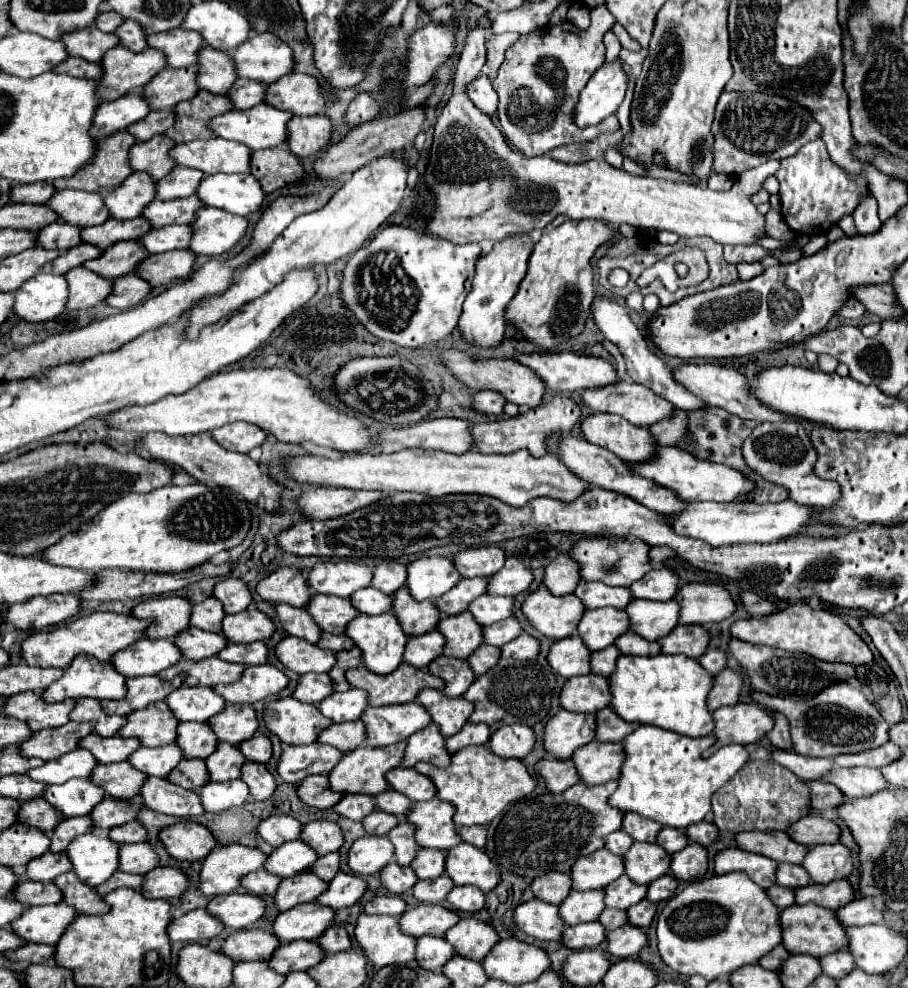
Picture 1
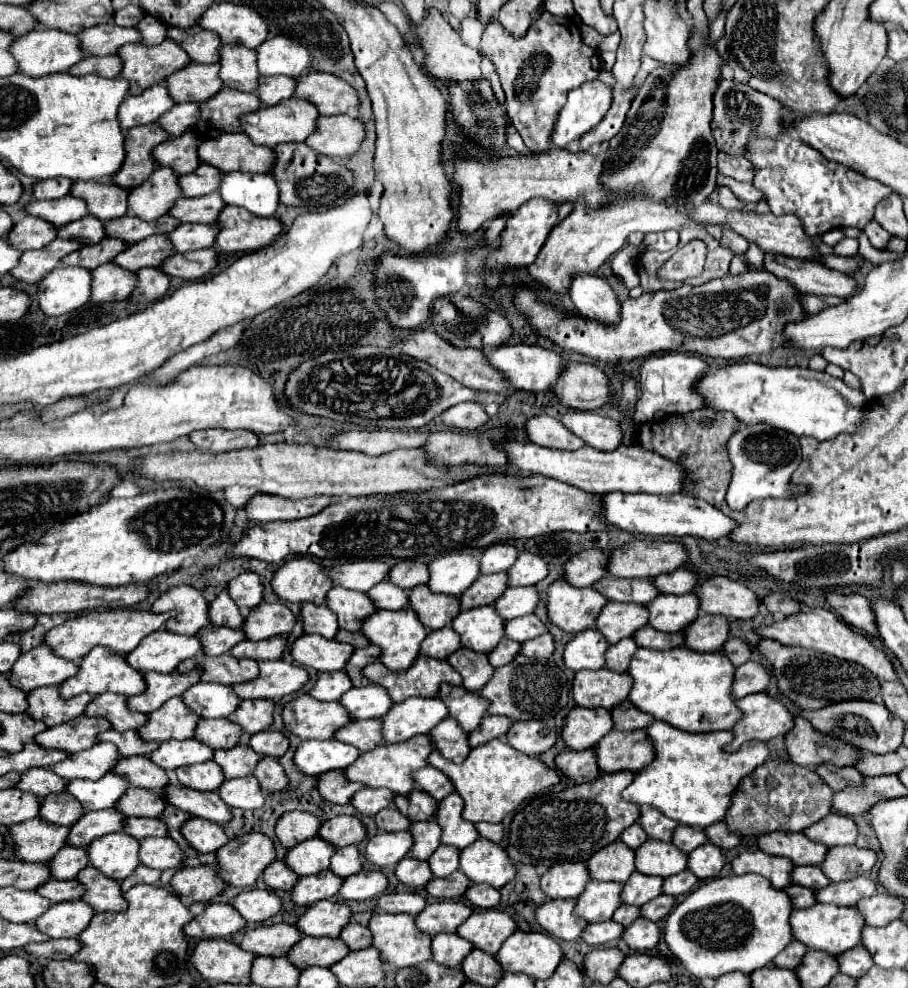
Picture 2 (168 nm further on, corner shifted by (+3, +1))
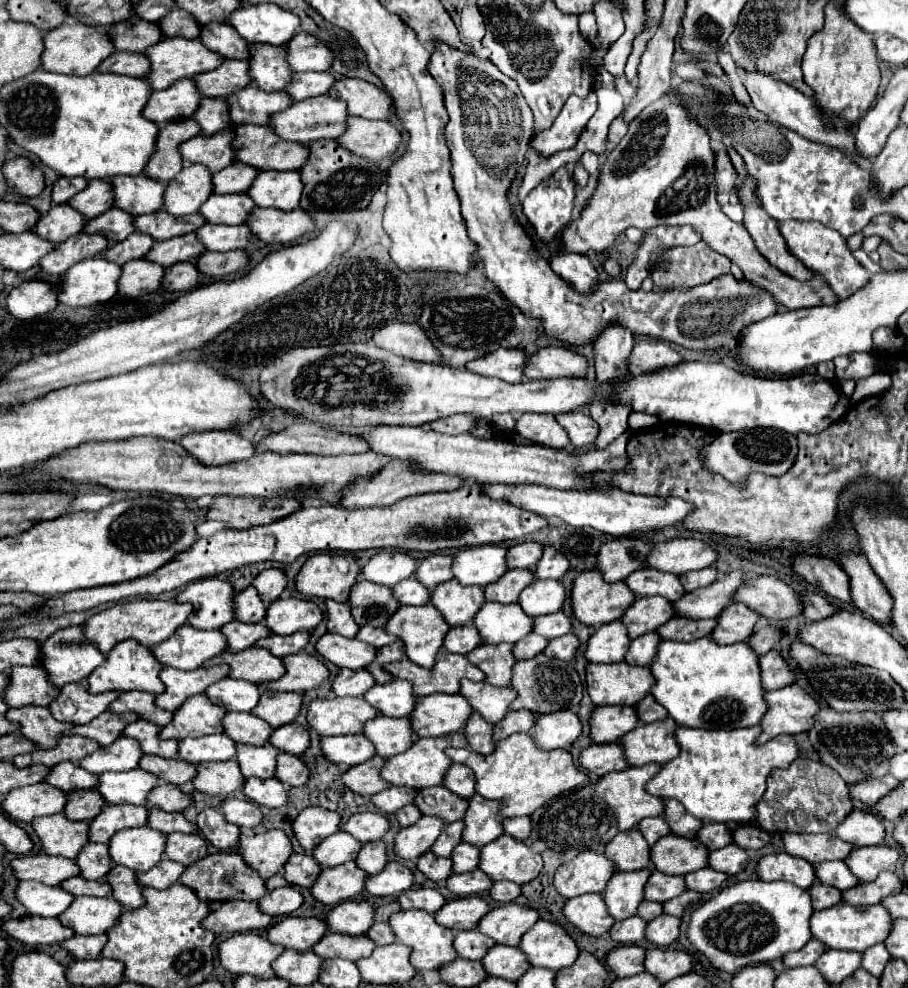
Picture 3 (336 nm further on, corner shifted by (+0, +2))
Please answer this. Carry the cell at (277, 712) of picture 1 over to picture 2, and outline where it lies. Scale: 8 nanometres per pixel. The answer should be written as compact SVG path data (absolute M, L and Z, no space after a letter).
M309 694L287 702L281 716L285 728L301 740L329 740L337 728L351 720L339 702L319 702Z

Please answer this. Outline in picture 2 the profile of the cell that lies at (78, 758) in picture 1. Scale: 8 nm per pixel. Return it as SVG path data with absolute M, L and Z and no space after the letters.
M101 742L95 744L89 750L81 750L77 754L71 754L63 762L57 762L51 770L61 776L63 780L73 780L73 778L89 778L89 780L99 780L99 774L107 774L113 764L119 760L115 744Z

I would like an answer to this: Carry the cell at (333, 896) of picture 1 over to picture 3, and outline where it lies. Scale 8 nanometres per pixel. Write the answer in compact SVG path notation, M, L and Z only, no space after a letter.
M392 861L386 865L386 869L382 873L368 877L366 891L370 895L376 895L376 897L398 895L402 891L408 891L412 887L412 883L414 883L412 871L406 865Z

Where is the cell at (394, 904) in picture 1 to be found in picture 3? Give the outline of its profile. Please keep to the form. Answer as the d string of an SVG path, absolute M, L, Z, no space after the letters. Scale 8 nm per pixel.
M410 889L400 893L398 897L402 909L424 909L428 913L436 913L444 903L444 895L436 889Z

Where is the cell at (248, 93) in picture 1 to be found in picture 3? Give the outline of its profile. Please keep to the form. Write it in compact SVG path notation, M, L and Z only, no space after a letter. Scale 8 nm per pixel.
M326 71L326 73L296 73L292 83L286 87L286 91L292 95L294 101L304 101L310 97L326 95L336 81L338 79L330 71Z

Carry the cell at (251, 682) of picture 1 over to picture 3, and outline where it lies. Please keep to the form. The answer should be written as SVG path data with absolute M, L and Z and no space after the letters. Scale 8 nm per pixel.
M294 653L282 659L286 665L286 675L276 679L274 683L260 685L262 689L276 689L276 691L308 691L318 687L324 679L328 679L330 671L314 655L308 653Z

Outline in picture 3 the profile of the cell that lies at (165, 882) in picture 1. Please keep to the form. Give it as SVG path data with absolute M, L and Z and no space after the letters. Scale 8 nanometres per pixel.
M218 851L218 853L204 857L198 863L192 863L188 871L184 871L182 883L192 887L196 895L200 895L200 899L204 901L232 901L232 899L258 901L268 893L268 889L266 889L266 881L256 873L258 873L256 869L244 863L238 851Z

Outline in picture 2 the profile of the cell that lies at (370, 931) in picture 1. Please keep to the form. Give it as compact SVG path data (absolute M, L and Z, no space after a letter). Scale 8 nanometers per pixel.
M377 912L367 926L383 962L407 968L431 960L431 936L415 926L413 916Z

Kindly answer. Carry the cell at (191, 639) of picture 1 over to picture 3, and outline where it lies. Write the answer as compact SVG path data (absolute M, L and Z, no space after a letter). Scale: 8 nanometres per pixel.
M232 621L228 625L222 627L226 639L228 639L228 649L230 651L244 651L252 645L256 645L258 639L268 637L272 631L268 627L264 627L264 623L242 623L242 621Z

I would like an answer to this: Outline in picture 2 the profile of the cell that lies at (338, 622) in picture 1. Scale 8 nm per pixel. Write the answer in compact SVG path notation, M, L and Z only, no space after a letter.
M333 586L327 592L327 606L331 608L331 612L337 614L339 628L349 632L357 632L361 622L377 610L367 594L345 590L341 586Z

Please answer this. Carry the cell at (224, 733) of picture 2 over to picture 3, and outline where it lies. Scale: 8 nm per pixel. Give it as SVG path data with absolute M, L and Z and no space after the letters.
M228 713L228 719L224 719L224 733L232 735L236 743L268 741L272 731L274 729L264 719L252 713Z

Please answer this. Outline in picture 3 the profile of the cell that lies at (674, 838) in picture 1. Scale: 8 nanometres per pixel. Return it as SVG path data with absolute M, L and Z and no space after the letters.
M704 823L698 839L712 851L732 843L732 827L728 823Z

